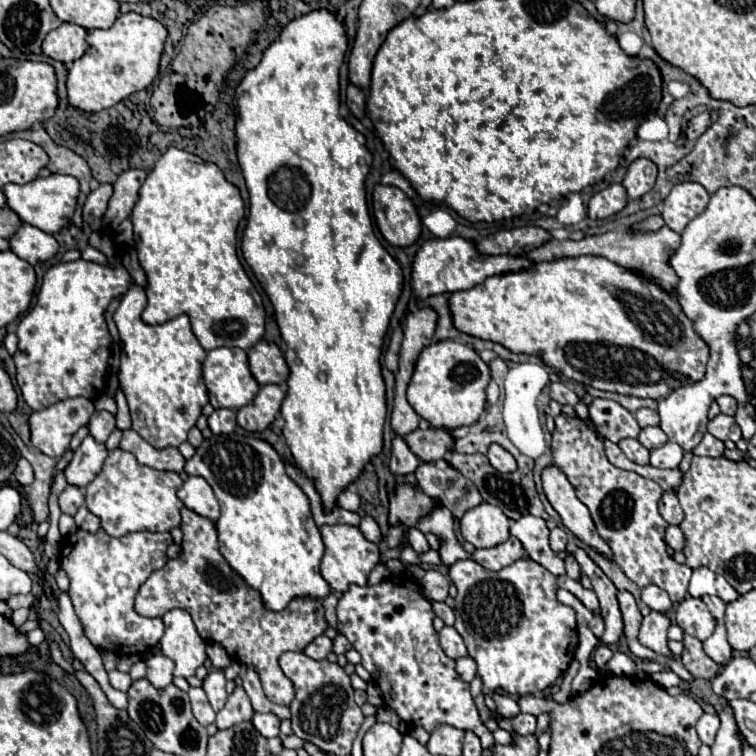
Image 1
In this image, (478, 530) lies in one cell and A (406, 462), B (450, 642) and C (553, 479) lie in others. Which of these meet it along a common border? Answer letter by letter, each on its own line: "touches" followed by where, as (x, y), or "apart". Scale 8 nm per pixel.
A: apart
B: apart
C: apart

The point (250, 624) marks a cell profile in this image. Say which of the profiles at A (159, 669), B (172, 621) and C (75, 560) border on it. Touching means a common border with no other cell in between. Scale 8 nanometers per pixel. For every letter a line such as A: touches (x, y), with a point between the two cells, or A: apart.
A: apart
B: touches (192, 620)
C: touches (138, 591)

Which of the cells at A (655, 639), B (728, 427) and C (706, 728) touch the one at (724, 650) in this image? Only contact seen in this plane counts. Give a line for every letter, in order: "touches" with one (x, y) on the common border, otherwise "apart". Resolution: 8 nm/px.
A: apart
B: apart
C: apart

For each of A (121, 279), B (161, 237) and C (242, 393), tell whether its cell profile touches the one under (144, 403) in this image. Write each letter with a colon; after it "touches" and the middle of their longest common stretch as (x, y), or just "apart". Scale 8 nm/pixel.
A: touches (127, 291)
B: touches (169, 320)
C: touches (203, 378)

